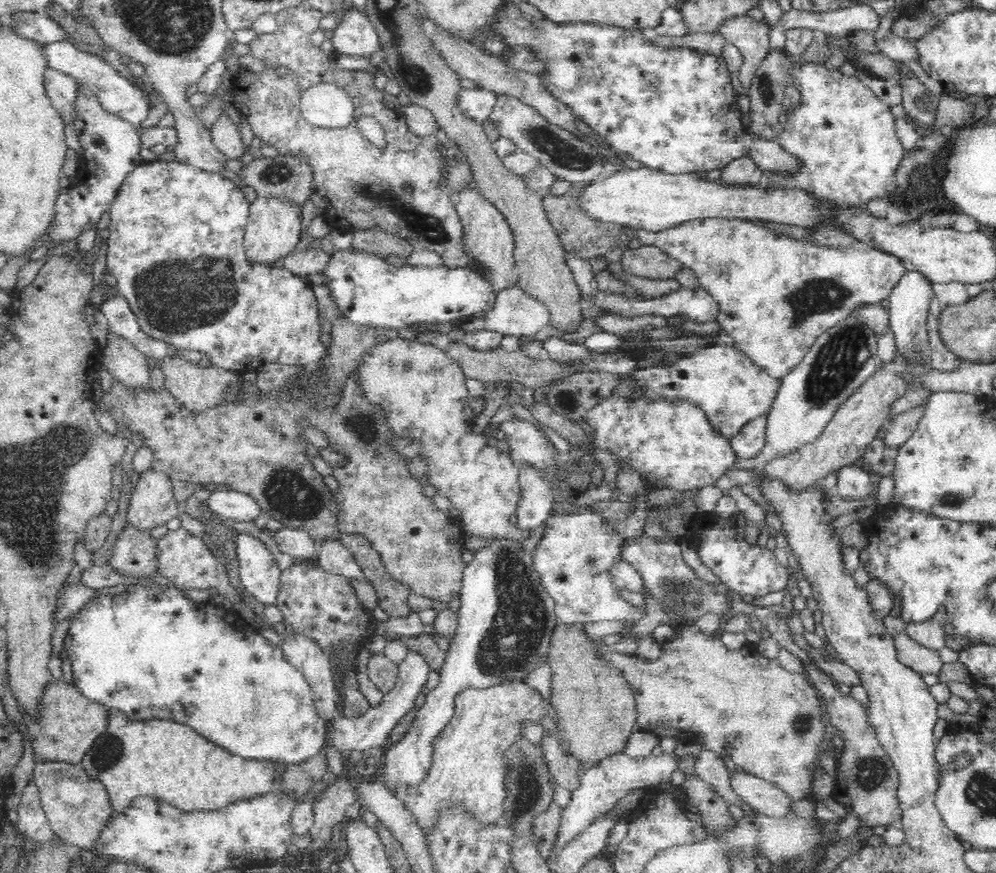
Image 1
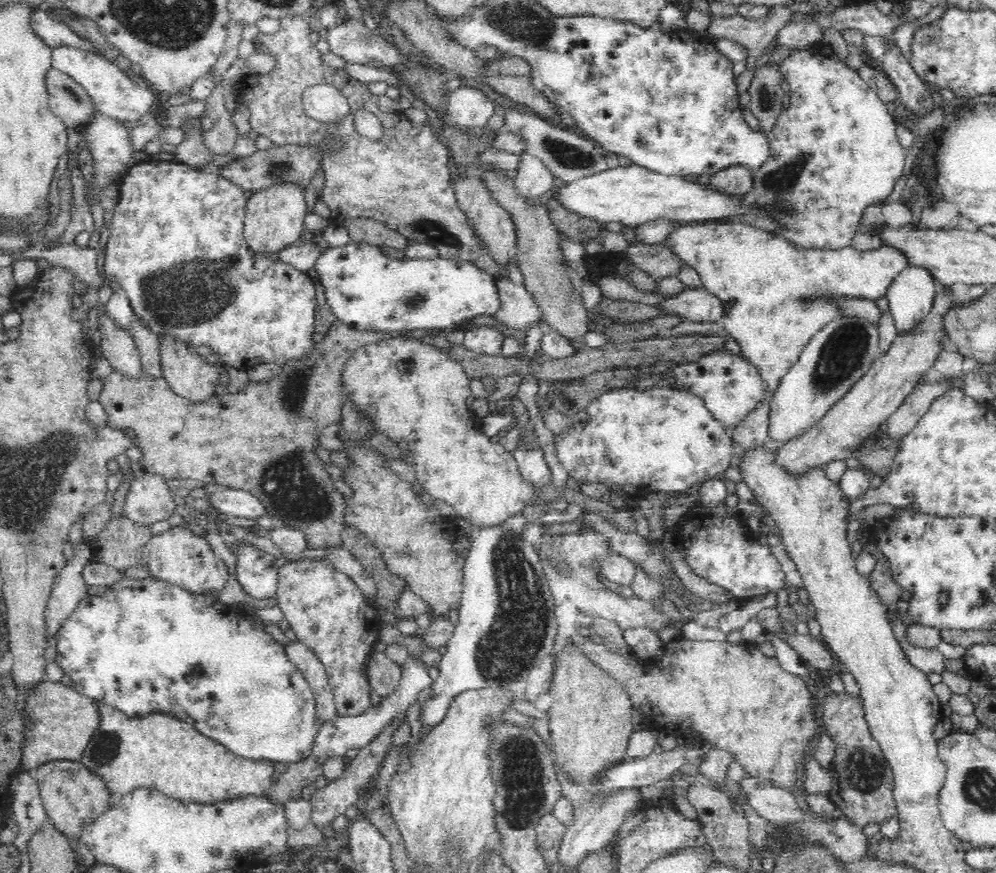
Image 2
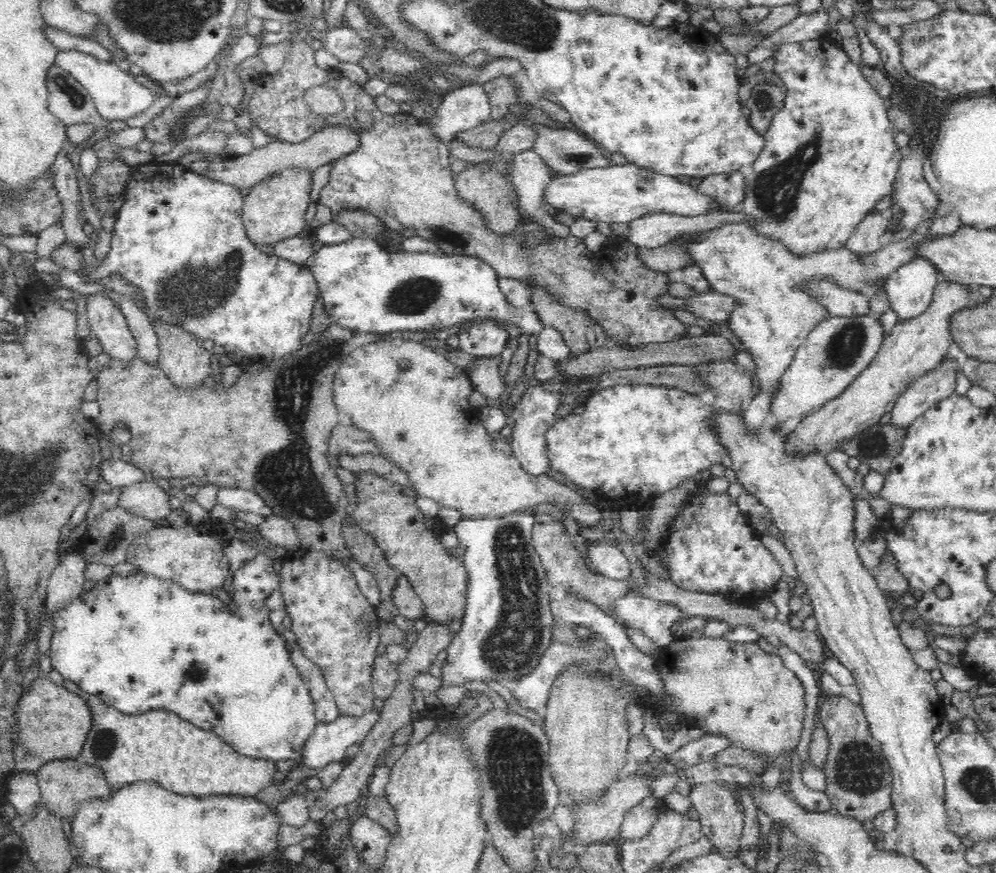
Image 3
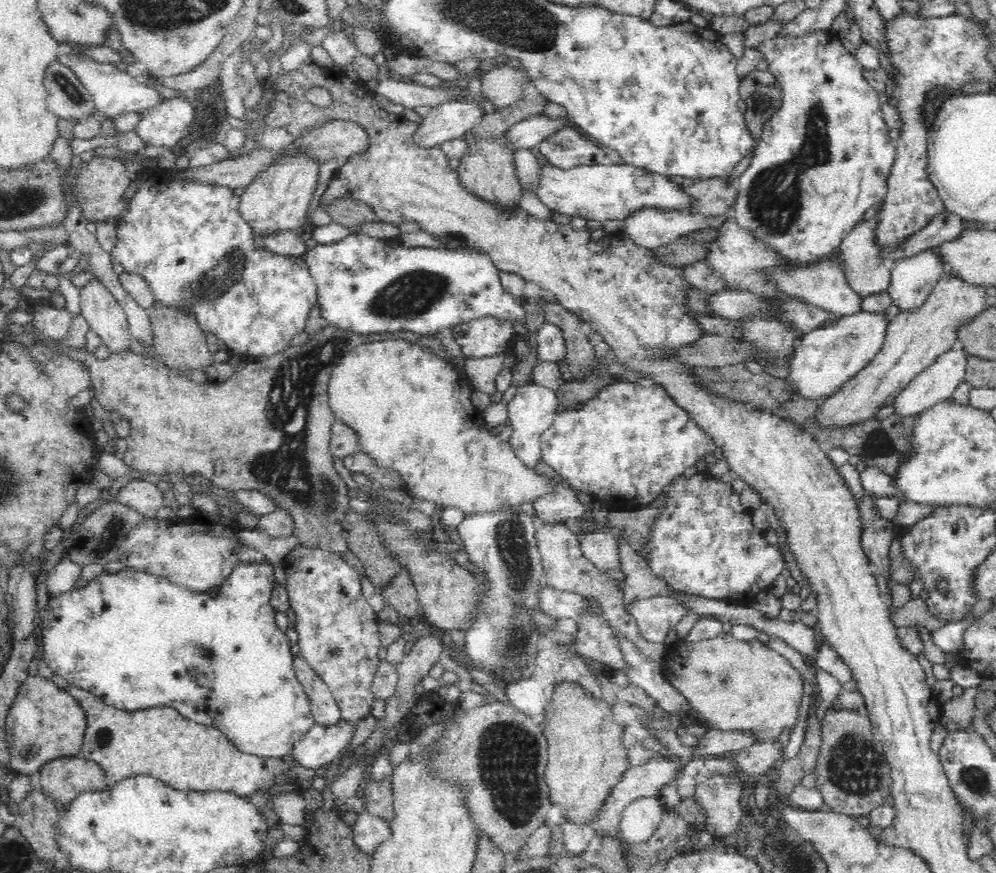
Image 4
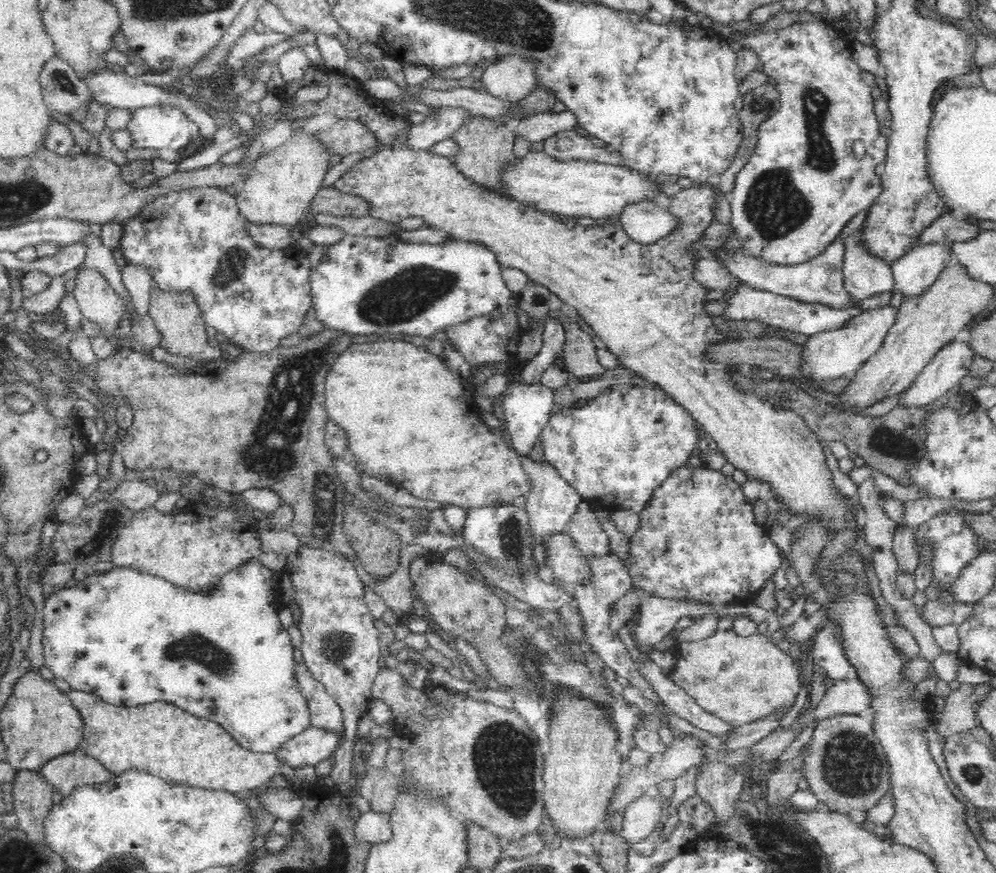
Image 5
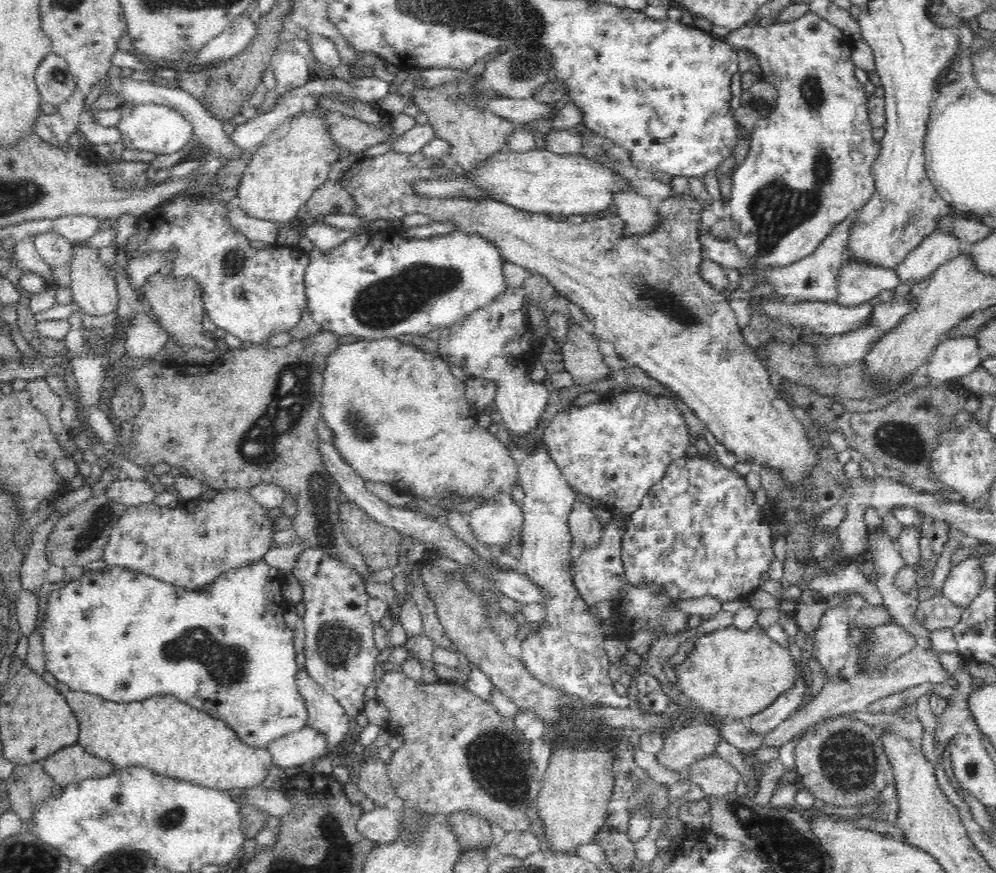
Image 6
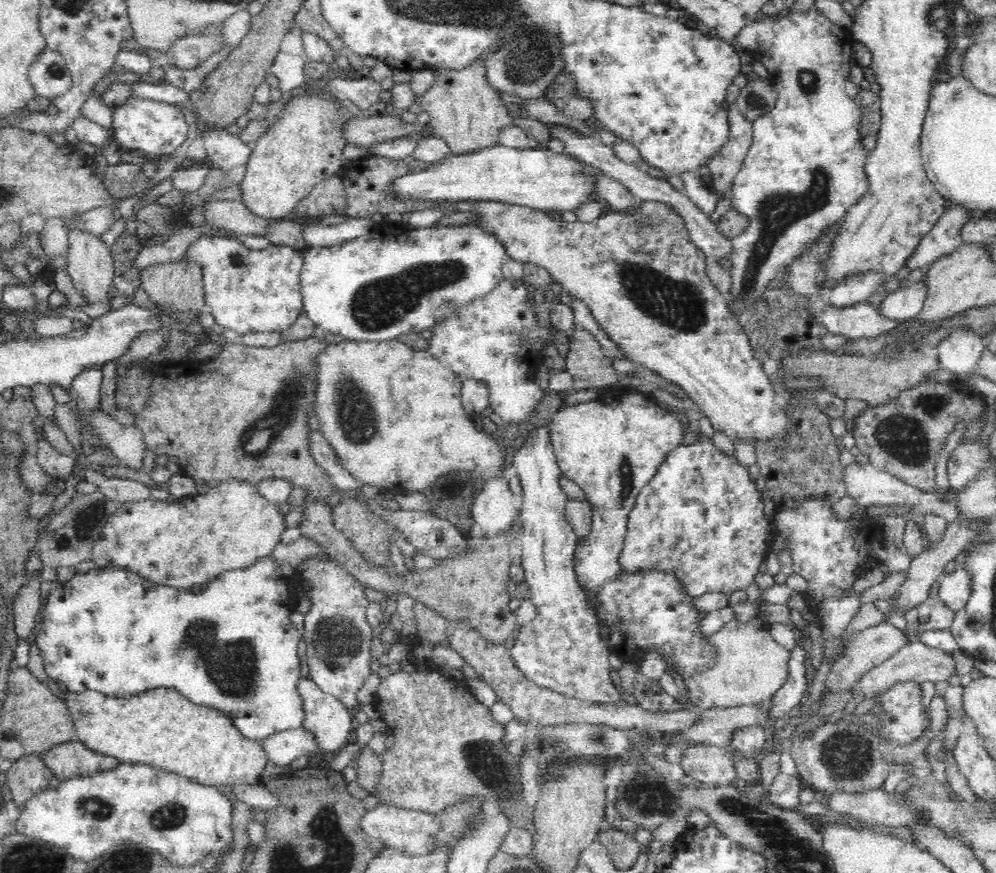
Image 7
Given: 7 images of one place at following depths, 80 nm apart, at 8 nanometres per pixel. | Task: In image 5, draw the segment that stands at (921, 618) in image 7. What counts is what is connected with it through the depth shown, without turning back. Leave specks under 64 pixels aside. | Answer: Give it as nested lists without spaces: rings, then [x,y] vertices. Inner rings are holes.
[[[928,599],[922,606],[921,618],[926,624],[932,626],[932,629],[947,625],[958,627],[972,616],[974,606],[975,603],[950,603],[944,599]]]

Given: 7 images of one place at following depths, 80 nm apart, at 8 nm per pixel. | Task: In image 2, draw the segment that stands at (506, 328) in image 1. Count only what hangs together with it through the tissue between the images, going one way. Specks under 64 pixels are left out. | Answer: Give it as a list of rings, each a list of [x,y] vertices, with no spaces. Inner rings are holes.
[[[498,279],[497,288],[500,293],[500,311],[494,314],[494,318],[498,322],[508,328],[525,331],[528,325],[539,320],[539,308],[524,284]]]

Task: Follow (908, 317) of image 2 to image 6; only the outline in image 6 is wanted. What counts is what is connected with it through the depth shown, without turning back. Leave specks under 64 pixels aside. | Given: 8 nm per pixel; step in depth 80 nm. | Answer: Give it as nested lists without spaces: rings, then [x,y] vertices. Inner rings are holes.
[[[938,227],[932,234],[923,238],[896,268],[898,277],[903,283],[914,282],[914,284],[928,278],[935,268],[961,253],[958,244],[960,239],[952,233],[952,230],[944,231]]]

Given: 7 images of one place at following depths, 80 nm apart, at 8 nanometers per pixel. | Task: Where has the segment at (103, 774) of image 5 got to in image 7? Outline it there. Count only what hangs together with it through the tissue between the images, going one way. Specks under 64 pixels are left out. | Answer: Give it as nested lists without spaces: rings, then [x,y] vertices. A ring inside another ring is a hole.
[[[76,738],[58,744],[42,754],[44,763],[60,781],[76,775],[105,771],[121,763],[118,758],[91,750]]]

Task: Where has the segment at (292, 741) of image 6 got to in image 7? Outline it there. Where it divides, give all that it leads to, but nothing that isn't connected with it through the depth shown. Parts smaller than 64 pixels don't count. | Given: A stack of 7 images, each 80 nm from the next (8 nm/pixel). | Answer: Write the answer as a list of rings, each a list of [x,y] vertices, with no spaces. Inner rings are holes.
[[[302,726],[271,734],[261,744],[268,756],[267,760],[284,767],[302,756],[318,754],[316,739]]]

